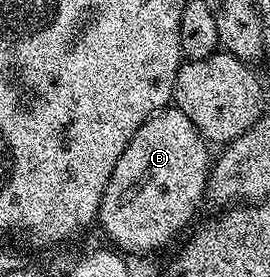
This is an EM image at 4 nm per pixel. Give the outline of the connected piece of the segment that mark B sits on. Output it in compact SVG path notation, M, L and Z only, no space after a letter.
M176 109L158 111L137 130L127 149L123 149L123 157L115 161L115 169L107 181L101 202L99 227L101 223L114 248L122 252L157 251L192 221L197 206L203 203L205 185L209 181L211 154L208 149L206 139L197 132L195 125L191 125L184 113Z

